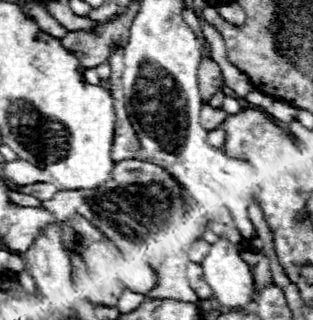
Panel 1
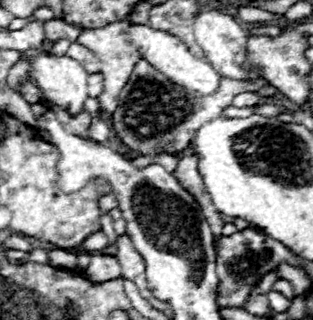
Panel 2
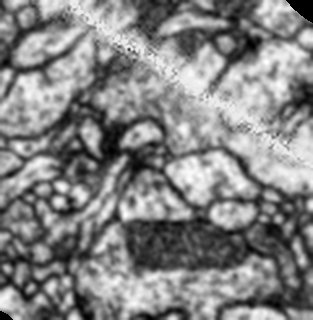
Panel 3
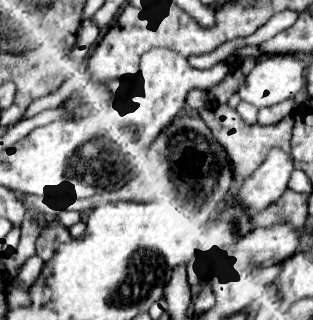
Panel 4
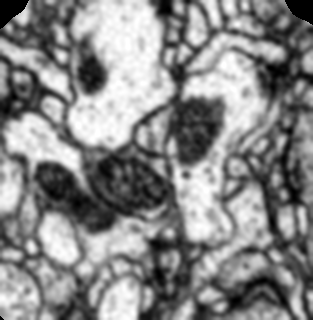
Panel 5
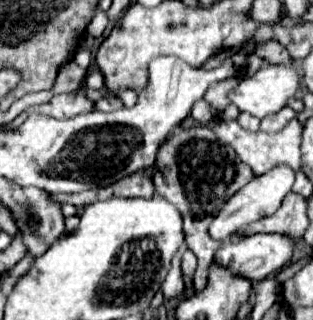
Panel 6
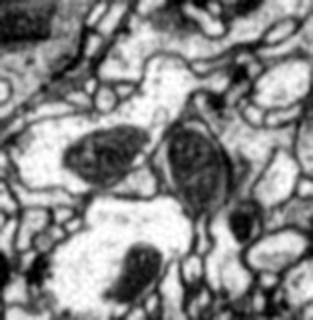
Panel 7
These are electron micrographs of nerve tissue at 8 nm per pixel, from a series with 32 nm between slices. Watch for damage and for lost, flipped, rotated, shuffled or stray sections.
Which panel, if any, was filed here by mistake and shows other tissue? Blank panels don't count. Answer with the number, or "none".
3

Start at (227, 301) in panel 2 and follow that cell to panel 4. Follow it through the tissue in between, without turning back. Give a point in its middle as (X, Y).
(47, 246)

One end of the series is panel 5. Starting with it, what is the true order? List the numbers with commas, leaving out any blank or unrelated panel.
5, 7, 4, 1, 6, 2

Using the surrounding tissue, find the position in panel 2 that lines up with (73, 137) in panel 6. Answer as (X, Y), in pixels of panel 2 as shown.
(159, 247)

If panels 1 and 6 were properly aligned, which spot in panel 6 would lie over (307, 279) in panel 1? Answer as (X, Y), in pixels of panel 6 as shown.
(271, 10)

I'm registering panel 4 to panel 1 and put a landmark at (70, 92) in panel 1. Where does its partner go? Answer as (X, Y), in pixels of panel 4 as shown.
(94, 248)

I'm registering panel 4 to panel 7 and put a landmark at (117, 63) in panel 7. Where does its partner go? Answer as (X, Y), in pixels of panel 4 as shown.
(112, 58)

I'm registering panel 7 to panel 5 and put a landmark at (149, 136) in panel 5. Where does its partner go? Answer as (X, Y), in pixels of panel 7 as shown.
(145, 182)

